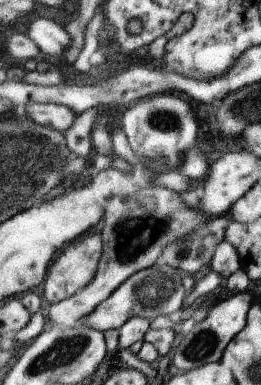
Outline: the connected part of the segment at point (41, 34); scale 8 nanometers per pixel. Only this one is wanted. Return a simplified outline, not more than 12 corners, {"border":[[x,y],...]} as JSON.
{"border":[[49,18],[26,26],[43,54],[61,58],[71,43],[65,28]]}

